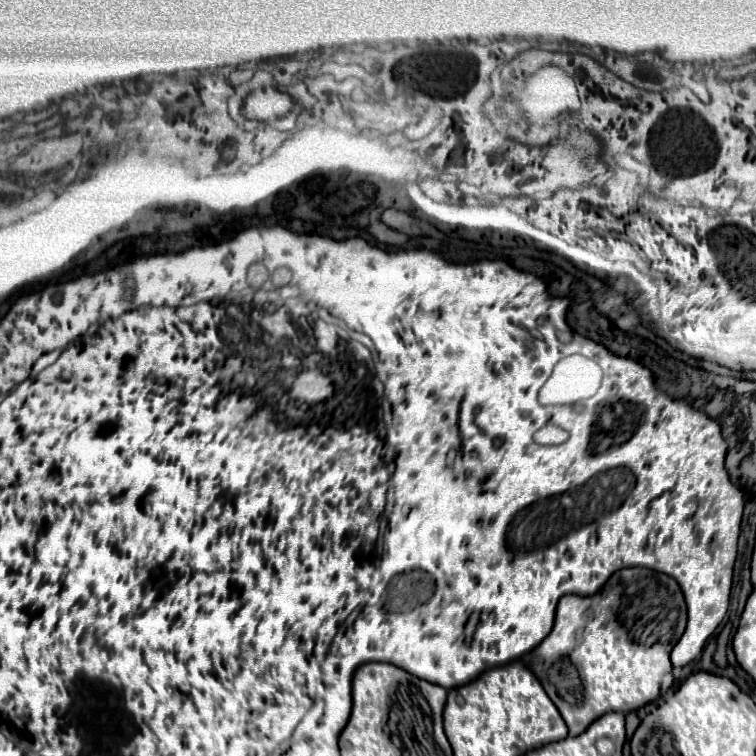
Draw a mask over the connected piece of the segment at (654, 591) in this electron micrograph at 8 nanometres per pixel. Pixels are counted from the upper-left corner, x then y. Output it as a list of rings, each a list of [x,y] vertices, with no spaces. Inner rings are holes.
[[[628,567],[616,571],[600,593],[592,597],[566,595],[558,601],[556,621],[550,635],[530,653],[522,657],[522,663],[534,671],[548,697],[562,713],[570,735],[580,735],[586,727],[610,713],[628,713],[646,703],[658,699],[672,687],[672,663],[670,651],[678,643],[686,629],[686,603],[680,585],[664,573],[646,567]]]

